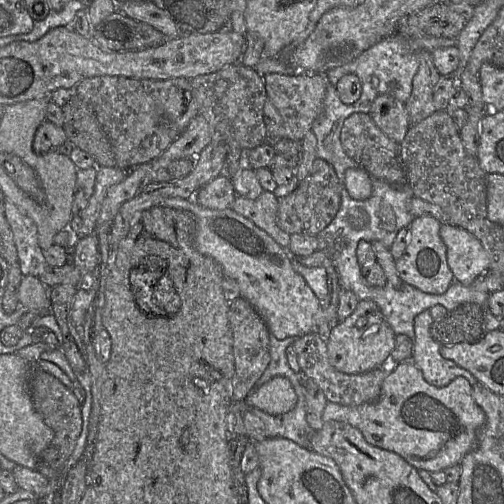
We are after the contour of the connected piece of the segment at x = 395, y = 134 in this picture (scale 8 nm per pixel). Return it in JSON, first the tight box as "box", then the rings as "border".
{"box":[369,94,411,145],"border":[[[391,94],[379,95],[369,115],[377,127],[399,145],[411,126],[405,104]]]}

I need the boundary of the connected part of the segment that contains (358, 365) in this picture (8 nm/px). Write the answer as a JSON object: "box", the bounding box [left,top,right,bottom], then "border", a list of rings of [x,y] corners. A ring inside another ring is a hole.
{"box":[326,300,395,374],"border":[[[360,300],[349,317],[331,328],[326,341],[329,361],[335,369],[346,374],[362,374],[384,368],[390,361],[395,336],[377,304],[371,300]]]}

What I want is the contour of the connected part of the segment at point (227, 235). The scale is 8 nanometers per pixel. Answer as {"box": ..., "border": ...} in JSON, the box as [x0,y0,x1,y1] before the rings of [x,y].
{"box":[158,198,322,340],"border":[[[164,198],[158,204],[190,213],[196,221],[194,244],[196,249],[212,259],[222,268],[226,278],[235,280],[241,296],[245,298],[263,318],[271,335],[279,340],[288,337],[302,337],[309,333],[317,333],[318,318],[321,317],[322,306],[312,289],[293,268],[291,254],[282,248],[271,236],[256,226],[251,220],[240,215],[233,208],[214,210],[202,207],[194,198]]]}

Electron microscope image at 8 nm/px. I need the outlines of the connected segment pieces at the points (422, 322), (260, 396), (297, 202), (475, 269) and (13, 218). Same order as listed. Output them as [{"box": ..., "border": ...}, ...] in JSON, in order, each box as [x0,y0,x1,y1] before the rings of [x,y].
[{"box":[411,310,479,387],"border":[[[429,310],[419,313],[414,319],[415,337],[411,361],[421,370],[425,381],[436,387],[445,387],[460,376],[472,386],[479,383],[469,371],[441,356],[441,344],[430,333],[433,321]]]},{"box":[245,376,298,415],"border":[[[276,376],[255,388],[245,399],[252,409],[259,409],[270,415],[282,415],[292,410],[298,397],[291,382]]]},{"box":[277,158,342,236],"border":[[[317,158],[309,175],[289,195],[278,198],[277,224],[288,234],[317,236],[335,218],[341,205],[342,182],[334,168],[325,160]]]},{"box":[440,223,489,286],"border":[[[443,223],[440,236],[447,249],[447,262],[454,278],[465,286],[489,270],[489,257],[482,243],[464,228]]]},{"box":[5,198,46,277],"border":[[[6,198],[5,217],[12,230],[22,275],[38,277],[45,268],[46,261],[44,251],[38,243],[35,222]]]}]

